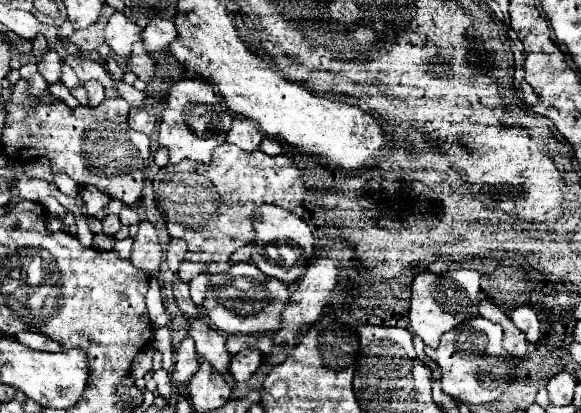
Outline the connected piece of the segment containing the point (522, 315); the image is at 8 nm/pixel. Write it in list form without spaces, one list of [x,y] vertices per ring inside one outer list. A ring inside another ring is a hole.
[[[517,305],[511,311],[511,321],[527,335],[529,343],[537,343],[541,338],[540,321],[537,313],[529,305]]]

